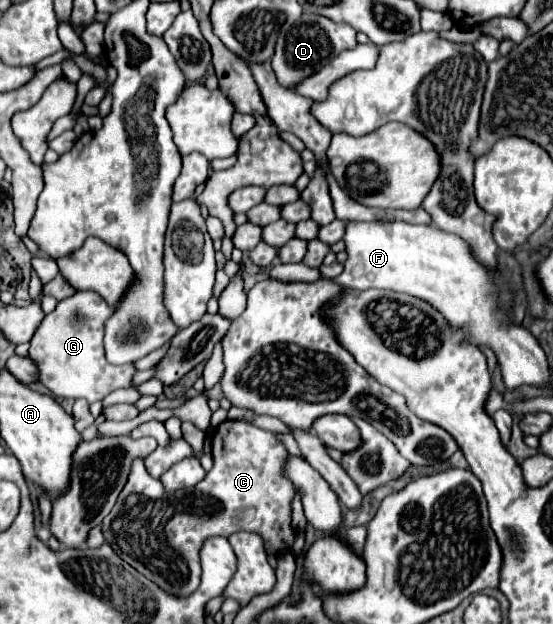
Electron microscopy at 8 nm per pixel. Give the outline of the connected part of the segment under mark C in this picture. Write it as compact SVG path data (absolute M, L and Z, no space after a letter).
M225 420L215 428L211 448L215 460L213 468L197 486L179 492L165 492L161 482L147 474L143 460L135 458L131 462L127 484L121 490L111 514L107 516L107 522L103 522L105 540L111 544L115 554L171 594L187 596L197 590L201 578L199 552L203 548L203 542L211 536L231 536L239 530L257 532L263 536L267 552L275 550L275 554L283 554L295 538L295 530L291 526L291 498L295 494L295 486L285 474L289 452L275 438L275 434L265 432L243 420Z

